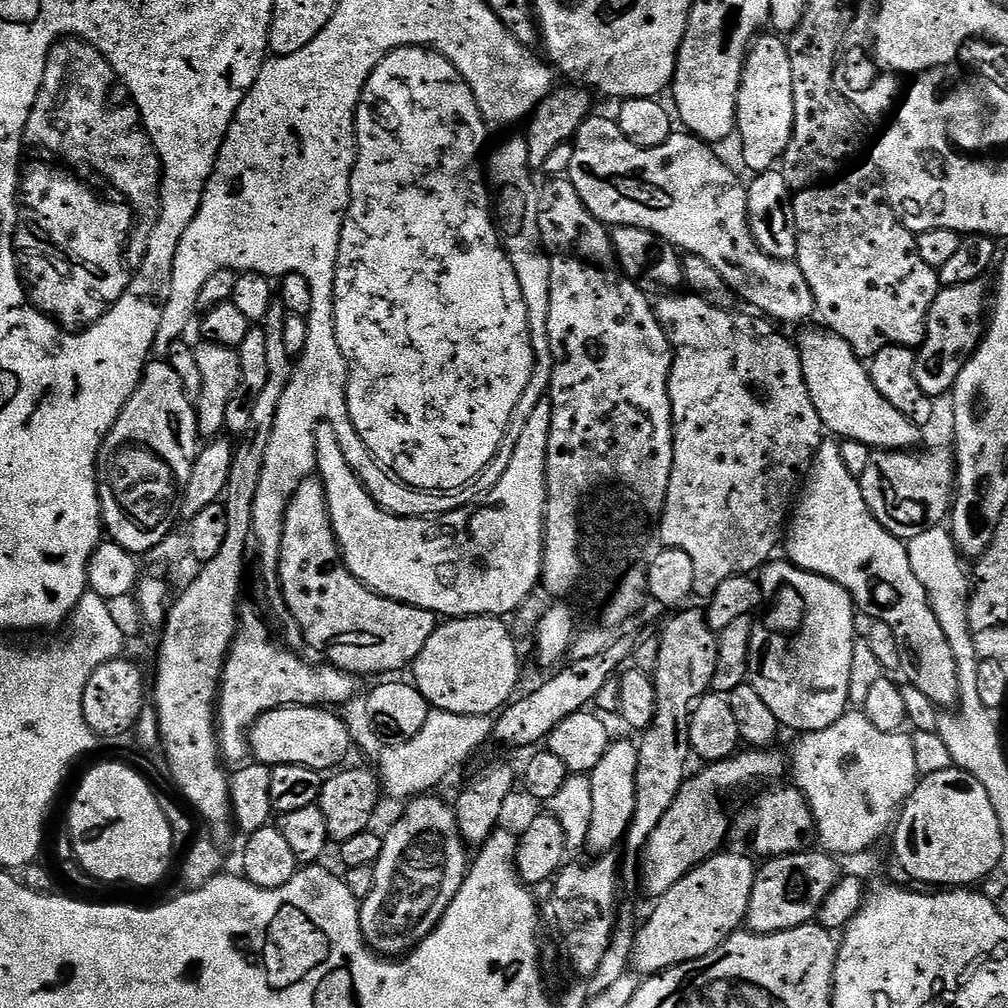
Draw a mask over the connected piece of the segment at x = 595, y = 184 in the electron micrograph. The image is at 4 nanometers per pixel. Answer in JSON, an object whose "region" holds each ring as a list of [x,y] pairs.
{"region":[[[589,115],[574,137],[574,159],[570,161],[570,170],[567,179],[572,181],[574,190],[578,190],[578,194],[582,198],[582,202],[590,211],[592,211],[605,226],[638,226],[650,230],[654,234],[658,234],[666,242],[670,242],[677,250],[683,250],[685,253],[697,256],[698,258],[706,258],[706,262],[710,262],[710,266],[714,266],[714,270],[718,270],[718,274],[722,274],[722,278],[728,283],[728,287],[732,289],[737,297],[740,296],[748,304],[753,304],[757,308],[757,313],[763,314],[769,321],[784,324],[800,324],[803,320],[813,319],[816,316],[816,303],[814,302],[814,294],[810,294],[810,286],[806,282],[806,278],[802,274],[802,270],[795,262],[786,260],[775,260],[766,255],[758,246],[758,242],[754,242],[752,231],[750,230],[750,222],[748,221],[748,190],[745,181],[740,181],[735,171],[730,166],[726,166],[721,158],[718,158],[713,150],[711,143],[699,140],[697,136],[693,136],[684,130],[673,131],[671,138],[666,142],[662,142],[662,146],[657,148],[643,148],[642,146],[634,146],[634,142],[630,142],[630,138],[626,138],[626,134],[622,134],[620,125],[615,119],[604,116]]]}

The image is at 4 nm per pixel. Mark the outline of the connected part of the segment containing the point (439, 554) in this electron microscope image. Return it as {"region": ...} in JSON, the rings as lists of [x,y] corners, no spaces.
{"region":[[[545,398],[538,402],[538,407],[530,414],[526,421],[526,427],[522,429],[518,437],[518,446],[514,446],[514,455],[510,457],[510,466],[502,474],[500,481],[491,485],[488,491],[488,504],[468,504],[465,508],[453,507],[451,510],[433,515],[431,518],[417,518],[415,516],[395,516],[385,512],[377,506],[374,498],[364,488],[359,478],[350,470],[350,462],[346,462],[346,454],[342,454],[342,446],[338,443],[338,434],[334,434],[334,426],[323,422],[316,425],[316,466],[315,475],[324,486],[328,513],[332,529],[336,535],[336,544],[340,548],[340,554],[344,565],[354,574],[354,578],[362,581],[372,592],[379,596],[385,596],[391,600],[397,600],[403,604],[409,604],[415,608],[421,608],[427,612],[436,613],[440,618],[463,618],[465,616],[495,616],[497,618],[507,617],[507,612],[515,613],[533,595],[532,592],[541,583],[540,571],[542,570],[542,558],[544,557],[544,507],[546,506],[546,458],[548,457],[548,443],[550,442],[550,418],[552,417],[552,401]]]}

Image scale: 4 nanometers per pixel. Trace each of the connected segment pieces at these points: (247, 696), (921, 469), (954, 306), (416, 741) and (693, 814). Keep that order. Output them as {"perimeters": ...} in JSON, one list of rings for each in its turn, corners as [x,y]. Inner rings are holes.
{"perimeters":[[[[243,613],[232,640],[232,649],[224,660],[224,673],[220,679],[218,693],[218,735],[220,738],[220,755],[229,765],[240,766],[249,759],[248,733],[256,720],[275,708],[294,708],[297,706],[336,706],[348,704],[356,696],[361,681],[349,672],[333,668],[327,662],[307,664],[300,656],[295,656],[288,648],[283,648],[278,641],[272,640],[268,628],[254,613]]],[[[936,448],[933,452],[924,452],[921,456],[912,456],[916,454],[909,454],[907,451],[903,452],[886,452],[883,450],[873,451],[872,457],[870,458],[870,466],[866,466],[866,474],[859,476],[859,484],[862,490],[862,497],[866,500],[867,506],[873,512],[874,518],[882,524],[882,526],[889,531],[890,534],[896,536],[902,541],[910,541],[914,538],[918,538],[918,534],[926,534],[926,530],[931,528],[941,527],[949,519],[950,509],[954,503],[954,489],[956,488],[956,461],[953,453],[948,452],[944,448]]],[[[975,280],[962,286],[941,287],[934,298],[934,306],[930,306],[930,314],[926,318],[924,342],[916,352],[918,386],[922,386],[926,395],[947,397],[956,387],[958,374],[962,374],[980,347],[990,312],[990,288],[986,285],[984,280]]],[[[437,708],[429,711],[422,730],[414,738],[392,742],[380,752],[378,775],[385,797],[407,802],[436,790],[451,772],[456,772],[484,743],[490,740],[490,720],[486,716],[450,714]]],[[[740,750],[737,751],[736,755],[730,757],[729,760],[718,760],[709,763],[707,766],[701,767],[704,769],[702,769],[701,772],[697,774],[697,776],[694,776],[694,774],[692,774],[687,777],[687,779],[684,781],[684,784],[677,792],[676,800],[673,802],[670,808],[666,810],[666,814],[663,814],[662,820],[658,822],[658,826],[654,830],[654,832],[650,834],[649,840],[645,845],[642,853],[642,884],[644,888],[645,886],[648,887],[648,892],[650,895],[652,895],[652,898],[665,896],[666,893],[668,893],[668,891],[670,890],[670,886],[674,886],[679,880],[681,880],[682,878],[686,878],[686,874],[690,874],[692,871],[695,870],[695,868],[697,868],[697,866],[699,866],[699,864],[704,863],[704,861],[707,860],[709,856],[717,855],[717,853],[719,853],[721,849],[725,847],[724,839],[726,839],[727,836],[730,836],[730,816],[727,816],[727,814],[724,813],[724,792],[732,792],[735,790],[735,788],[742,787],[743,784],[754,783],[755,780],[772,780],[768,782],[779,781],[776,779],[778,779],[779,776],[783,774],[783,772],[785,775],[785,773],[789,771],[790,764],[789,761],[786,759],[785,753],[783,756],[782,753],[776,751],[777,750]]]]}

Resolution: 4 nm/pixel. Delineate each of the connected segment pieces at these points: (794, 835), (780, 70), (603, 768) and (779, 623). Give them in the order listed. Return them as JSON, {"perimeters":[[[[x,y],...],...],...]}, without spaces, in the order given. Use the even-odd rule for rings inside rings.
{"perimeters":[[[[772,786],[769,787],[772,788],[769,792],[758,793],[737,816],[734,816],[734,836],[745,840],[757,857],[775,858],[789,856],[795,852],[807,852],[817,839],[812,811],[799,788],[776,787],[780,786]]],[[[761,34],[744,60],[736,99],[736,133],[743,143],[744,168],[752,174],[773,171],[783,161],[794,130],[794,77],[787,43],[779,35]]],[[[620,740],[617,742],[609,743],[608,749],[606,750],[606,754],[602,754],[602,762],[598,762],[598,766],[595,770],[590,773],[588,776],[588,781],[590,782],[590,795],[592,795],[592,802],[593,802],[593,810],[590,814],[590,832],[588,834],[588,842],[586,845],[587,851],[592,851],[592,854],[608,854],[611,853],[613,850],[612,848],[621,847],[622,841],[625,839],[625,836],[628,832],[628,827],[631,824],[631,820],[634,816],[635,812],[635,775],[638,774],[638,762],[639,762],[639,747],[635,743],[631,744],[628,740]]],[[[789,562],[776,563],[769,563],[758,580],[763,595],[765,592],[772,596],[776,604],[769,606],[768,617],[764,620],[768,627],[768,641],[764,644],[764,657],[757,664],[755,661],[751,669],[750,683],[754,690],[758,690],[762,702],[774,710],[774,718],[778,718],[785,729],[793,728],[796,734],[826,730],[826,726],[838,722],[838,718],[850,708],[850,668],[858,639],[858,612],[851,594],[834,581],[806,572]]]]}

